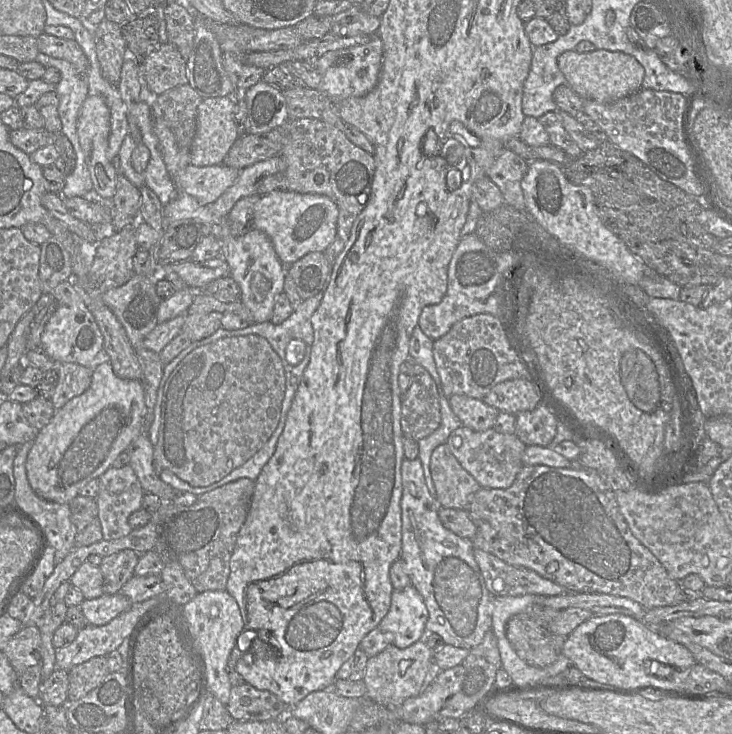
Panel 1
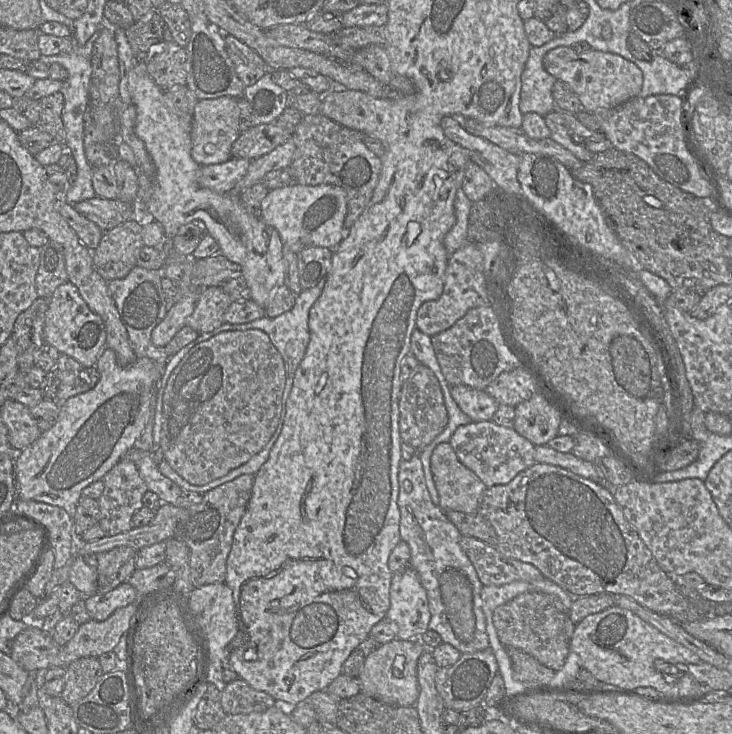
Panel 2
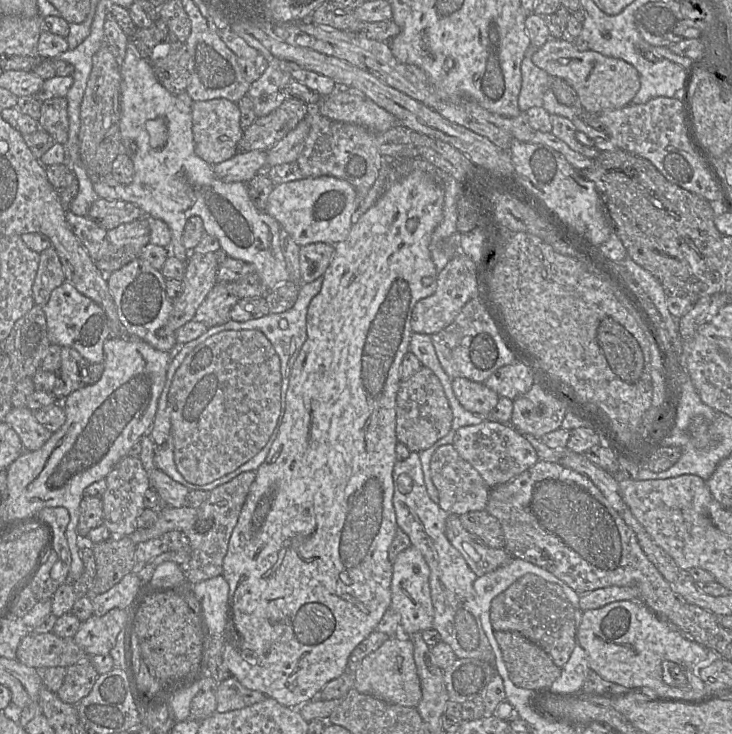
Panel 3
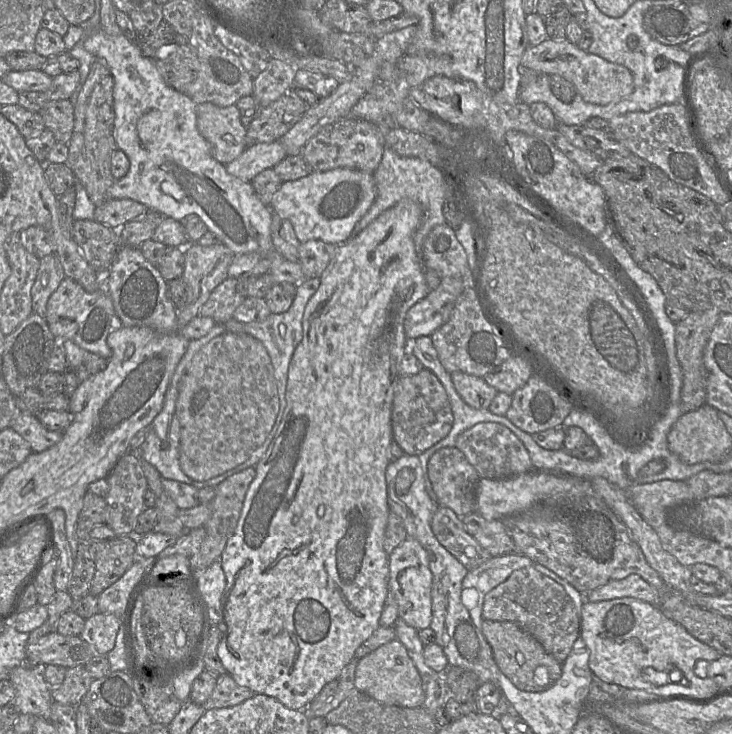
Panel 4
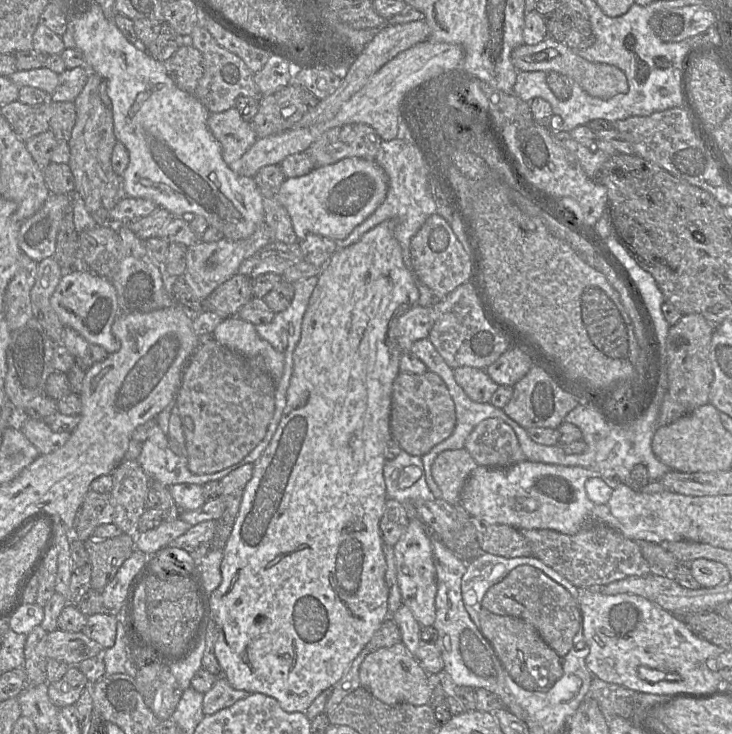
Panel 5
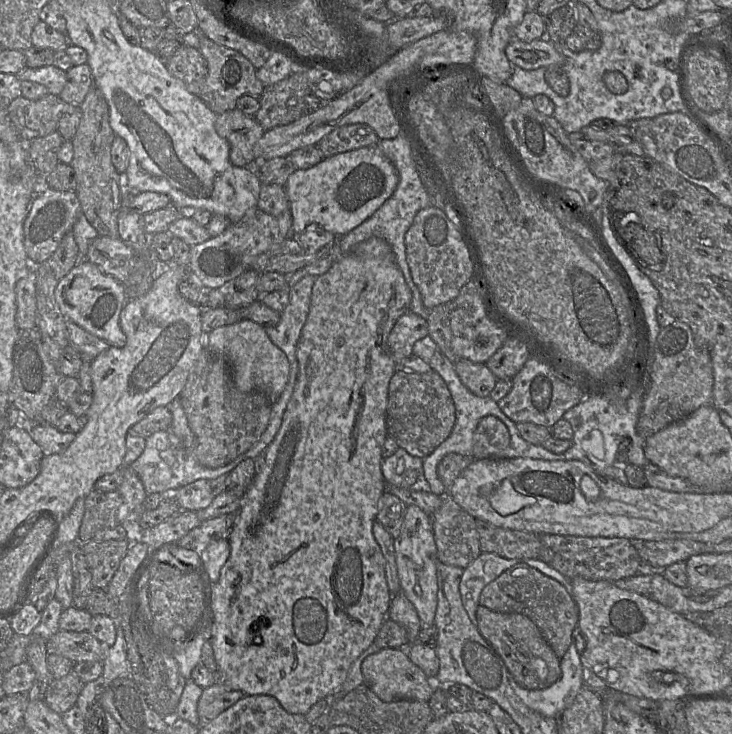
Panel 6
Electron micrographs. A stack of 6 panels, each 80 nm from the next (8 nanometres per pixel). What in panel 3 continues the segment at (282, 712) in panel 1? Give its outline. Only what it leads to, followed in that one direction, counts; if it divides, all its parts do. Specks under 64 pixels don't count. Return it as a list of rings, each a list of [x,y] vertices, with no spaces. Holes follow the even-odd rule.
[[[230,677],[218,684],[216,712],[226,713],[243,709],[267,698],[262,692],[244,687],[237,679]]]

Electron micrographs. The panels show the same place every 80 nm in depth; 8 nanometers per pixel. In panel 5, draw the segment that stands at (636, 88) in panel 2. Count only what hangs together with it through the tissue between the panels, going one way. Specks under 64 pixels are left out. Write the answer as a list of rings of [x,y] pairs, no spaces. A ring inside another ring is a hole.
[[[547,37],[536,45],[522,44],[511,52],[511,62],[518,71],[558,72],[578,83],[589,95],[603,100],[629,90],[625,73],[606,63],[590,62],[575,53],[565,43]]]

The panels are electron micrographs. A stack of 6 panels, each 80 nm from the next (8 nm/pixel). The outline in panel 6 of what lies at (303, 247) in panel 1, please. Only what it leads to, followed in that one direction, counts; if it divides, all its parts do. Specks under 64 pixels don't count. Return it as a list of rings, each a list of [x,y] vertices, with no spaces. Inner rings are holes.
[[[378,145],[373,147],[363,147],[357,150],[340,153],[332,157],[325,158],[320,163],[311,168],[295,170],[295,172],[289,176],[284,186],[289,201],[290,211],[292,214],[292,231],[295,236],[298,236],[306,229],[308,225],[315,223],[324,228],[325,230],[333,233],[337,237],[342,237],[355,229],[365,220],[367,220],[370,216],[372,216],[384,204],[384,202],[391,197],[398,185],[398,182],[399,176],[396,168],[391,163],[391,161],[384,156],[382,151],[378,148]]]

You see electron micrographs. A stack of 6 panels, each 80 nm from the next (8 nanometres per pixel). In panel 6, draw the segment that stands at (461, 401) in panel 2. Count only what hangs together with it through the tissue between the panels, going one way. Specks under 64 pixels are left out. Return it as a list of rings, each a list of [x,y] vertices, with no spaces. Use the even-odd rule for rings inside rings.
[[[461,359],[454,363],[454,368],[462,383],[473,394],[479,397],[490,396],[498,379],[485,363]]]

